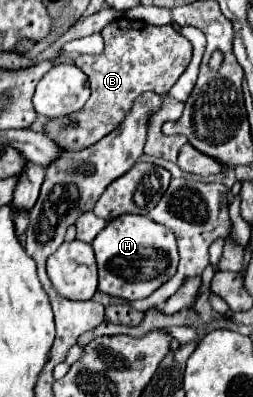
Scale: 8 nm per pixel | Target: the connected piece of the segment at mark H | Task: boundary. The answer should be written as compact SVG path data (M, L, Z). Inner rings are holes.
M123 214L107 222L105 230L93 240L91 246L99 266L99 290L125 300L137 300L153 294L175 274L179 262L173 232L139 214Z

